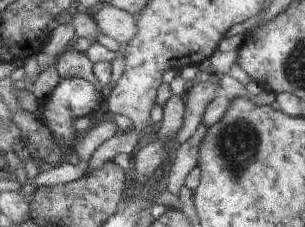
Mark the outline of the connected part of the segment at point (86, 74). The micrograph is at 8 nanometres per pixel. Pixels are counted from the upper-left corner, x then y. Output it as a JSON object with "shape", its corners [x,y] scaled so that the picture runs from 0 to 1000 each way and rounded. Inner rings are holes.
{"shape":[[[220,207],[184,269],[184,304],[200,344],[259,339],[285,361],[305,366],[321,405],[331,405],[331,366],[311,344],[302,291],[308,282],[285,251],[282,233],[256,233]]]}

